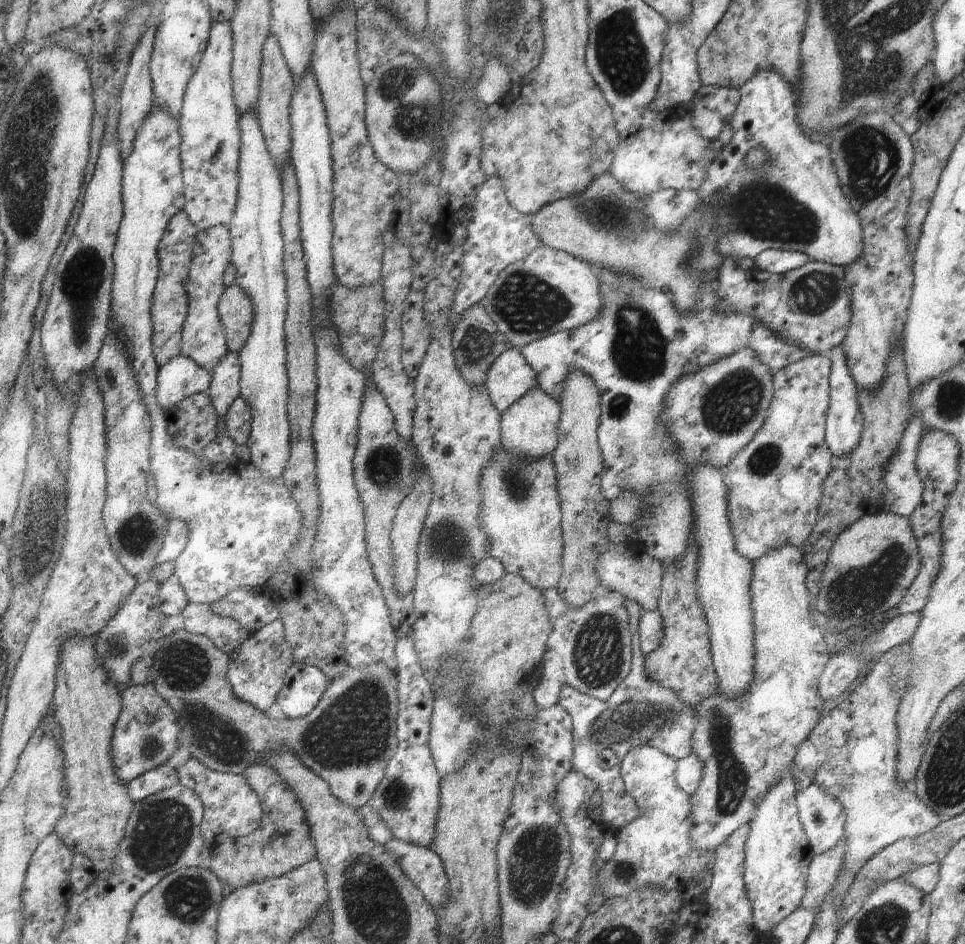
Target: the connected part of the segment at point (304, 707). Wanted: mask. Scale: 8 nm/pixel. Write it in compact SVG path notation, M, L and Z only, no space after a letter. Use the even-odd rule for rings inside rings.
M295 663L291 672L286 672L285 681L287 688L283 688L279 704L292 719L311 714L331 683L320 668L303 663Z

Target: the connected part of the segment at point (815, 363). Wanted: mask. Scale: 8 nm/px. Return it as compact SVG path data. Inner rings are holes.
M813 354L774 371L772 399L762 427L722 469L734 548L751 562L784 546L791 545L799 549L815 524L822 482L830 472L831 454L824 439L829 373L830 360L826 354Z

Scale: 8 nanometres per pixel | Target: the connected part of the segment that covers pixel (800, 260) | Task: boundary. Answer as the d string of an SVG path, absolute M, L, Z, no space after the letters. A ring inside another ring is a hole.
M767 249L761 251L752 259L754 265L757 266L759 270L765 270L765 272L770 272L776 275L781 273L789 273L811 260L803 253L797 251L777 249Z

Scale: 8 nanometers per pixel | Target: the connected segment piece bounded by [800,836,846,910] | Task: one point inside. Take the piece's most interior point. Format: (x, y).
(823, 869)

